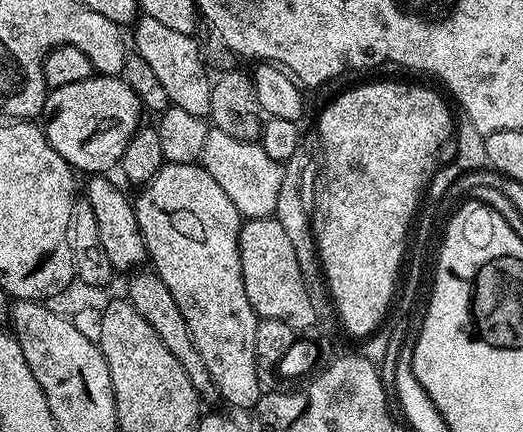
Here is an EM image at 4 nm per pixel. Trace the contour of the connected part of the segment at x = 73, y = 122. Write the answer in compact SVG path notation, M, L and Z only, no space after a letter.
M94 74L87 81L75 81L75 85L54 87L46 94L43 112L43 130L47 141L67 161L74 172L81 173L109 173L121 162L123 153L131 141L131 137L142 126L143 108L135 89L127 85L124 79L115 75Z

